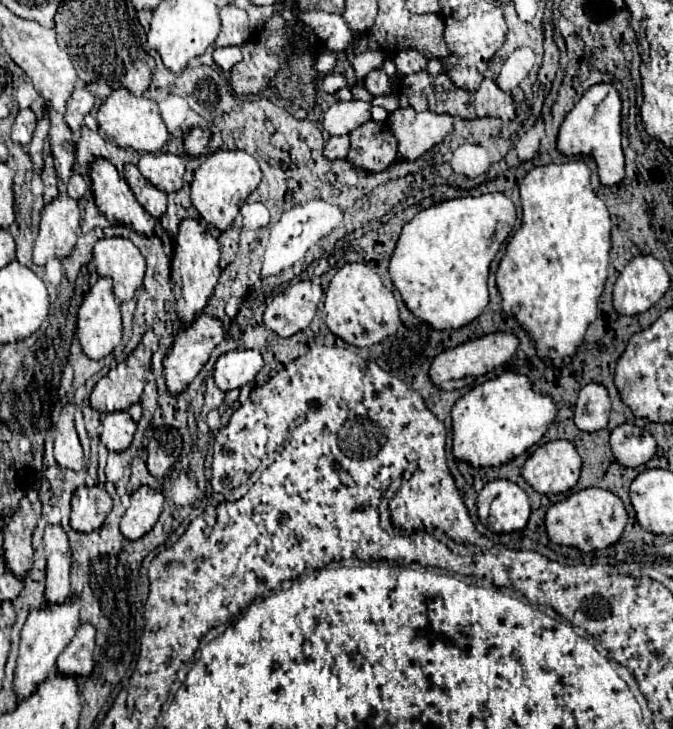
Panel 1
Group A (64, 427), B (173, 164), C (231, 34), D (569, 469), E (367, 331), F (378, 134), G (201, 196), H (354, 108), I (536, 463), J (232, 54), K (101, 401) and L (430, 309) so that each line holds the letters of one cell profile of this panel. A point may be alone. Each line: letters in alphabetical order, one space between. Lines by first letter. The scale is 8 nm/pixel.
A
B
C
D I
E
F
G
H
J
K
L

